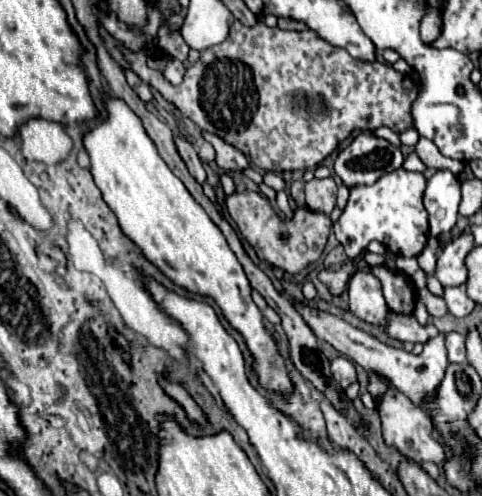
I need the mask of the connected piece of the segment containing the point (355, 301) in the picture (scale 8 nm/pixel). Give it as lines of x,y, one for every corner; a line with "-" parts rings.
356,272
348,284
350,296
350,312
360,320
370,324
382,324
390,314
386,308
380,282
368,272

